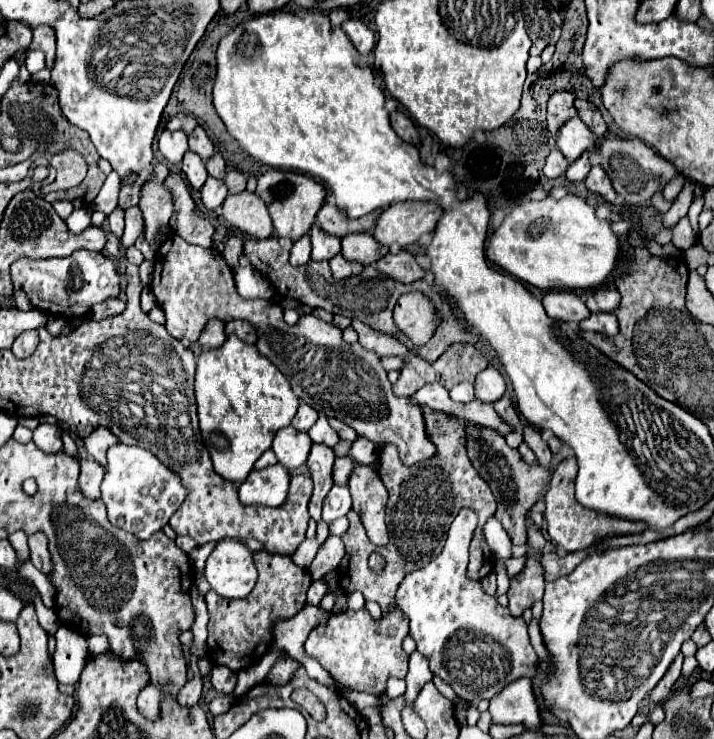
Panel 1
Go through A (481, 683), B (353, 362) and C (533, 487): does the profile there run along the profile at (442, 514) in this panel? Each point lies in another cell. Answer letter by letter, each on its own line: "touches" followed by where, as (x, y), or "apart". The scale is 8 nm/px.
A: touches (469, 542)
B: touches (428, 438)
C: touches (478, 472)

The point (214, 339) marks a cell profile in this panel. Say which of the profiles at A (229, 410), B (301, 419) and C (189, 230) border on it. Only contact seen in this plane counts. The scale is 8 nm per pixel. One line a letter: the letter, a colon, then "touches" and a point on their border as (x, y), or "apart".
A: touches (217, 346)
B: apart
C: apart

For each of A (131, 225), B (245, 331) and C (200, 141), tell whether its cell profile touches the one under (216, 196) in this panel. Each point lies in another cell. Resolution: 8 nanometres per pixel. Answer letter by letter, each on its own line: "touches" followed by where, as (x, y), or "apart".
A: apart
B: apart
C: apart

